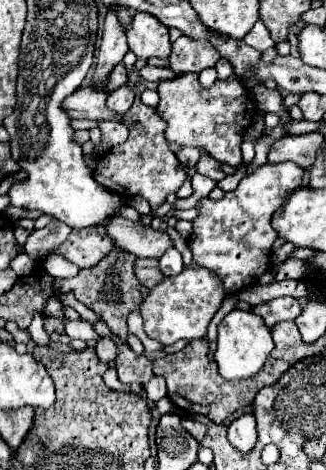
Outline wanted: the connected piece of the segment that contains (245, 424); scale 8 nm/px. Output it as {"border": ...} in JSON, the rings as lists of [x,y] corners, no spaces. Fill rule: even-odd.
{"border":[[[242,415],[236,421],[230,423],[228,427],[228,441],[232,443],[232,447],[236,447],[242,453],[250,453],[250,449],[254,449],[256,445],[256,421],[254,415]]]}

